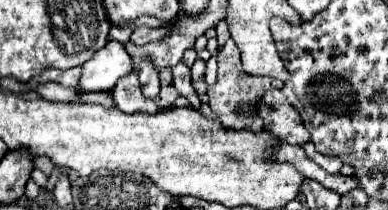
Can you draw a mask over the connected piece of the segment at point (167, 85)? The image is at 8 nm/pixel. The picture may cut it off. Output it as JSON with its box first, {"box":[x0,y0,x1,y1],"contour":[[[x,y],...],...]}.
{"box":[155,68,179,110],"contour":[[[165,68],[159,72],[161,76],[161,92],[155,100],[155,104],[161,108],[161,110],[169,110],[173,106],[173,102],[179,98],[173,82],[171,82],[171,68]]]}

